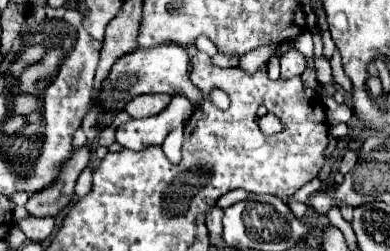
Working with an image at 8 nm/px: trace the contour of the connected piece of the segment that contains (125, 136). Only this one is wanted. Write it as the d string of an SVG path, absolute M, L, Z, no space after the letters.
M173 94L165 110L141 120L127 120L117 126L117 142L127 150L143 150L149 146L161 146L167 134L179 126L185 126L195 106L183 94Z

